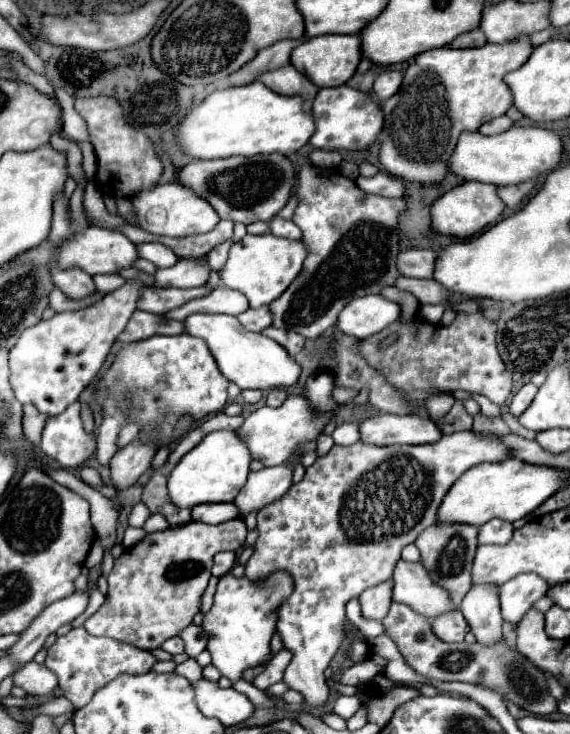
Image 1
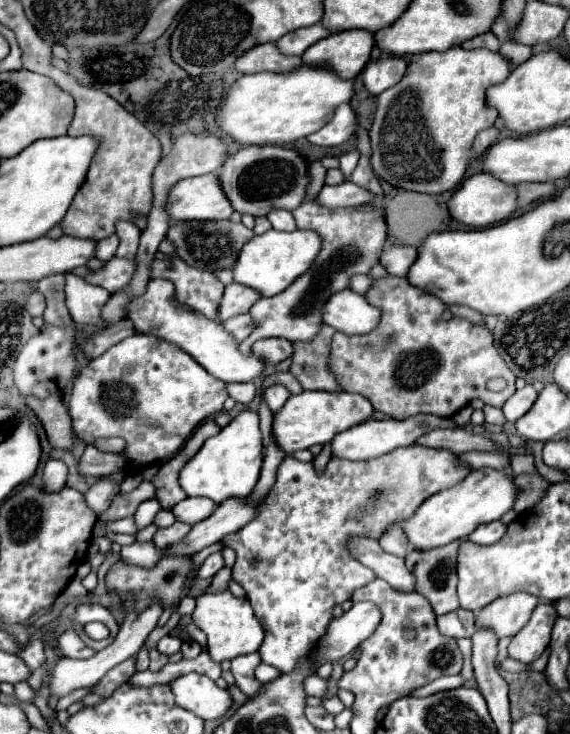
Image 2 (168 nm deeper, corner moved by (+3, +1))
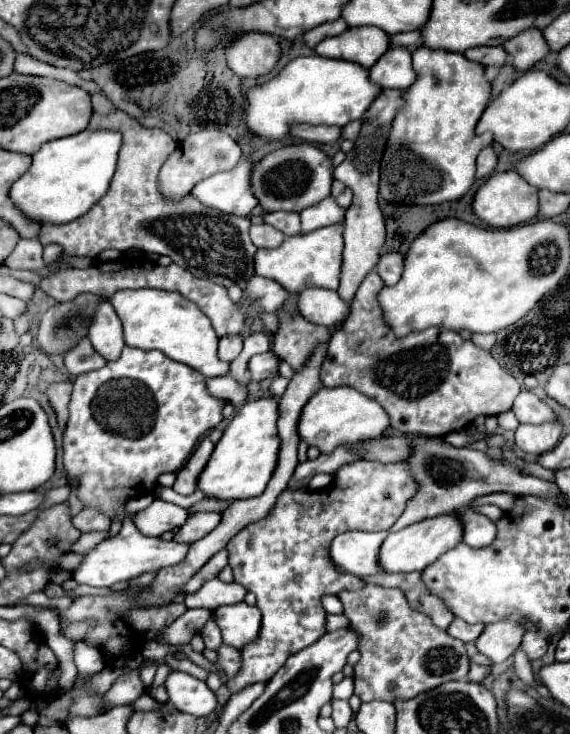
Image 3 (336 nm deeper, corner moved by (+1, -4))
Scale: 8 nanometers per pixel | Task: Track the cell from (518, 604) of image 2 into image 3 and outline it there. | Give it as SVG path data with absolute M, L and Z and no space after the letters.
M503 618L501 622L485 624L485 630L477 638L477 650L491 658L493 662L507 660L521 644L525 626L513 618Z

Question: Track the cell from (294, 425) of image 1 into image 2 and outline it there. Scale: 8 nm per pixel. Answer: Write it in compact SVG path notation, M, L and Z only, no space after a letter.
M301 391L299 395L291 395L281 411L273 417L273 437L285 453L293 453L297 449L309 449L317 443L329 443L337 433L351 429L373 415L373 405L367 397L347 391Z

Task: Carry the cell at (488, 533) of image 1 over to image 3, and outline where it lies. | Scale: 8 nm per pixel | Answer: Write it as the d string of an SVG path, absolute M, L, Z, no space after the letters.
M465 506L465 512L461 512L465 518L465 536L463 542L471 548L485 548L493 542L497 536L497 526L483 514L473 512L469 506Z

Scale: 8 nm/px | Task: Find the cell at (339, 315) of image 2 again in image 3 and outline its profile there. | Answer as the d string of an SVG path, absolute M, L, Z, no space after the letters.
M325 288L301 290L297 304L299 304L299 312L305 320L327 326L329 330L339 328L351 312L349 304L345 304L345 300L337 292L325 290Z

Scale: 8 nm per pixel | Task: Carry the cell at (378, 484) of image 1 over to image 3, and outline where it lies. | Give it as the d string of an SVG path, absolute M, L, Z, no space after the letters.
M359 460L343 466L337 472L337 482L333 478L333 484L325 490L309 490L307 486L283 490L265 518L251 522L227 542L235 582L257 596L257 608L263 614L259 638L241 650L241 672L227 682L231 692L259 680L267 682L289 656L325 634L327 612L321 598L365 586L359 576L339 572L333 566L329 554L333 538L349 530L389 530L415 492L417 482L409 464Z

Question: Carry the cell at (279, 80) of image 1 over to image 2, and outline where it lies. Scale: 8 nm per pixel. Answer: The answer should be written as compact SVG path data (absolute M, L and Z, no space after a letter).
M261 43L245 51L241 57L237 57L235 69L239 73L261 73L261 71L283 73L299 67L299 63L301 57L281 53L275 43Z

